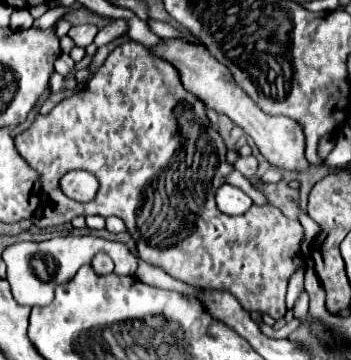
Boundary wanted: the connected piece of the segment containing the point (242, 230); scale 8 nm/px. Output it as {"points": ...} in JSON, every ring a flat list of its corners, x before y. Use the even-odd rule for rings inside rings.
{"points":[[128,41,120,47,114,49,114,53,110,53,110,57,106,59,106,63,94,73,94,77,84,85,82,91,74,93,72,97,64,99,62,103,58,103,48,115,36,115,36,121,30,125,30,129,26,129,24,133,20,133,16,137,16,149,20,151,20,155,28,161,28,165,32,169,36,169,42,177,42,189,44,193,50,197,50,201,46,203,46,207,42,209,42,215,40,219,32,219,38,227,56,227,56,225,64,225,64,223,70,223,74,217,82,215,82,217,88,217,88,215,100,215,104,219,108,219,110,215,116,215,120,217,124,223,126,223,126,229,130,233,130,237,136,241,136,249,138,249,138,257,144,259,146,263,152,263,156,267,162,267,168,275,172,275,174,279,178,281,184,281,188,285,194,285,194,287,202,287,202,289,224,289,228,293,232,293,240,305,246,309,246,311,258,311,258,313,268,313,270,317,274,317,276,321,282,319,286,315,286,303,284,303,284,297,286,297,286,287,288,287,288,281,290,277,296,273,298,265,300,265,300,241,304,237,302,233,302,225,300,221,290,221,286,219,278,209,248,209,248,215,236,215,236,217,230,217,230,215,222,215,218,209,216,209,216,201,214,201,214,195,216,195,216,189,224,183,224,177,234,169,232,165,226,163,226,145,222,141,222,137,210,129,210,121,206,117,206,109,204,109,204,103,200,99,196,99,194,95,190,95,182,83,180,83,180,75,178,71,160,61,158,57,154,57,144,45,136,43,136,41],[72,169,84,169,84,171,90,171,92,175,98,177,98,183,100,183,100,189,98,189,98,195,94,201,90,203,76,203,72,199,68,199,66,195,62,195,60,187,58,187,58,181,64,173,72,171]]}

